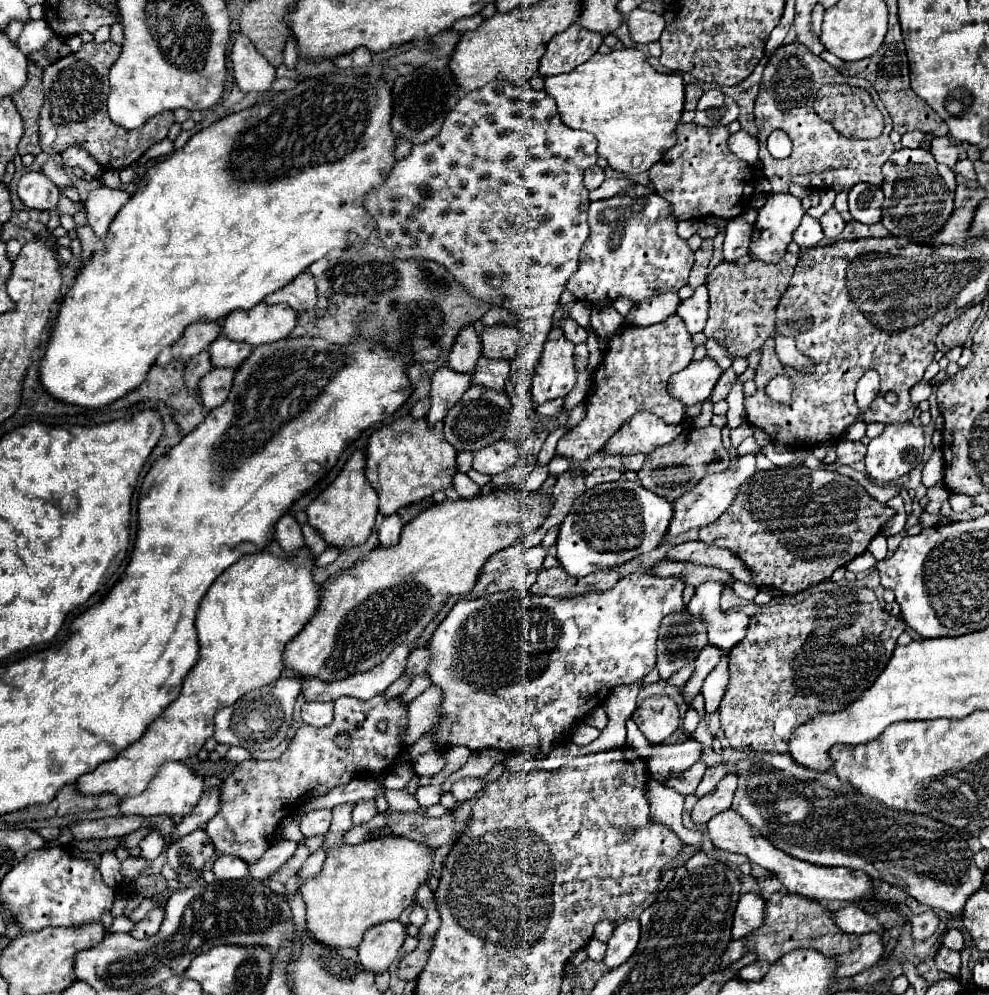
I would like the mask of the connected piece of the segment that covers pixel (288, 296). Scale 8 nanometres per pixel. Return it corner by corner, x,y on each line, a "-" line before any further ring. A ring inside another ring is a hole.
300,273
296,279
292,279
284,289
278,289
276,293
264,297
268,305
276,303
286,303
290,305
296,313
304,313
316,307
316,283
314,277
308,273

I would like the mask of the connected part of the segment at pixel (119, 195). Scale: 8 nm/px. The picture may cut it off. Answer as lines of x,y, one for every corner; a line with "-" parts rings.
100,187
90,193
86,201
86,213
88,213
88,225
94,229
98,237
104,237
112,219
116,213
128,203
130,195
122,189
108,189

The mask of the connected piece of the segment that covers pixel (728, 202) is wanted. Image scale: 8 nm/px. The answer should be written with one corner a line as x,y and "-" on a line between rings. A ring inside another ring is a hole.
686,123
676,127
676,145
668,149
658,163
648,171
650,181
670,205
676,219
702,219
706,215
734,219
750,205
754,195
752,167
740,161
728,149
730,133
726,127
700,127

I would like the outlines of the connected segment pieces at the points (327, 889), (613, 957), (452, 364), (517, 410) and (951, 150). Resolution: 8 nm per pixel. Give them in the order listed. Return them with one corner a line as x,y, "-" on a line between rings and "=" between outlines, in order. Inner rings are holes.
344,803
332,809
332,827
322,843
326,849
326,861
320,875
306,881
302,887
302,899
306,903
306,929
316,941
332,947
358,947
366,929
398,919
402,911
412,905
416,889
430,879
434,861
434,849
396,835
358,845
344,843
352,809
354,803
=
636,919
620,921
614,929
614,935
606,943
608,949
606,949
606,955
604,955
602,963
608,969
620,967
634,953
636,945
638,945
638,939
640,939
640,923
=
464,325
464,329
460,329
460,333
456,337
456,343
450,349
448,367
458,373
472,373
476,359
480,355
482,355
480,337
474,331
474,325
=
492,81
492,83
486,83
484,87
480,87
480,89
472,91
472,93
466,93
454,105
454,109
448,113
448,117
444,119
444,125
442,125
440,133
428,143
414,145
412,151
402,161
398,161
392,167
392,171
386,177
384,185
378,187
378,189
372,189
372,193
368,193
368,197
364,199
364,207
368,209
368,213
378,223
378,233
380,233
382,243
388,247
388,251
394,257
436,261
436,263
444,265
446,271
452,275
452,279
458,285
462,285
468,293
472,293
472,297
520,315
518,329
524,333
526,343
524,343
524,347
520,347
518,359
510,365
510,377
506,381
506,393
508,393
508,397
512,401
512,413
510,413
510,419
508,419
508,425
506,425
506,433
504,433
504,439
514,443
514,445
518,445
518,447
532,433
532,429
536,425
536,407
534,407
532,397
530,397
530,381
532,381
534,369
536,369
536,365
540,361
542,347
544,347
544,343
548,339
548,333
552,329
552,315
558,309
564,285
566,285
568,277
578,269
580,249
582,249
584,241
588,239
586,211
588,211
590,199
588,199
588,189
582,183
582,177
584,177
584,171
588,167
592,167
596,163
596,159
598,159
596,147
598,147
598,141
596,141
596,137
592,133
574,131
574,129
570,129
570,127
566,127
562,123
562,119
558,115
558,109
556,109
556,101
552,101
552,97
548,97
544,91
534,91
528,83
520,85
520,87
514,87
514,85
506,83
506,81
=
934,137
930,153
938,163
944,163
948,167
954,167
958,161
958,147
948,141
948,137

